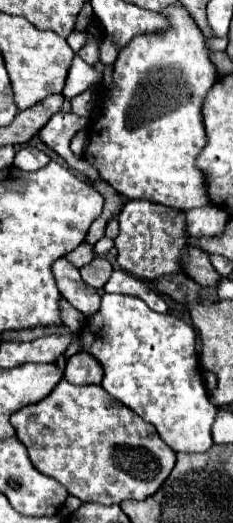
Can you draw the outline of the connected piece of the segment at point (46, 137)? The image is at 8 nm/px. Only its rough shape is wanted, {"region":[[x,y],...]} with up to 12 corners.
{"region":[[55,113],[41,129],[41,141],[71,169],[87,177],[99,173],[69,149],[73,135],[89,125],[75,113]]}

